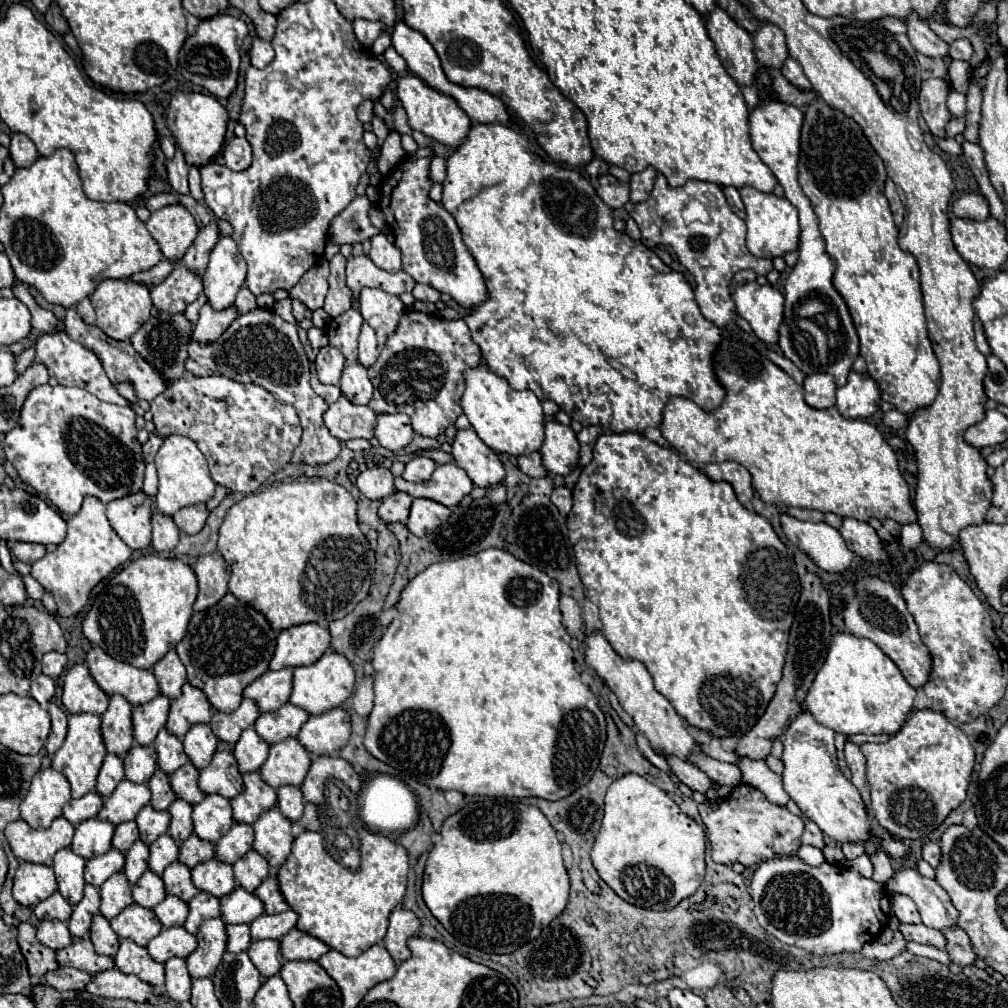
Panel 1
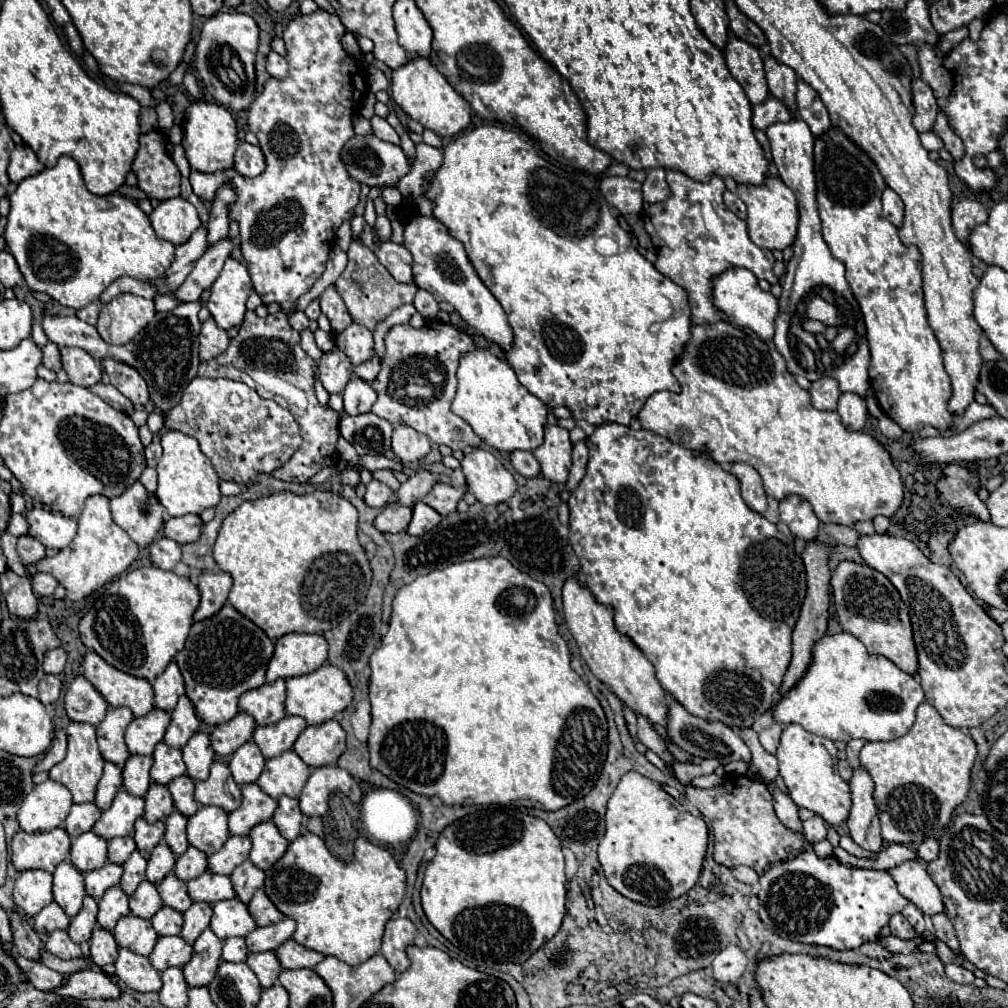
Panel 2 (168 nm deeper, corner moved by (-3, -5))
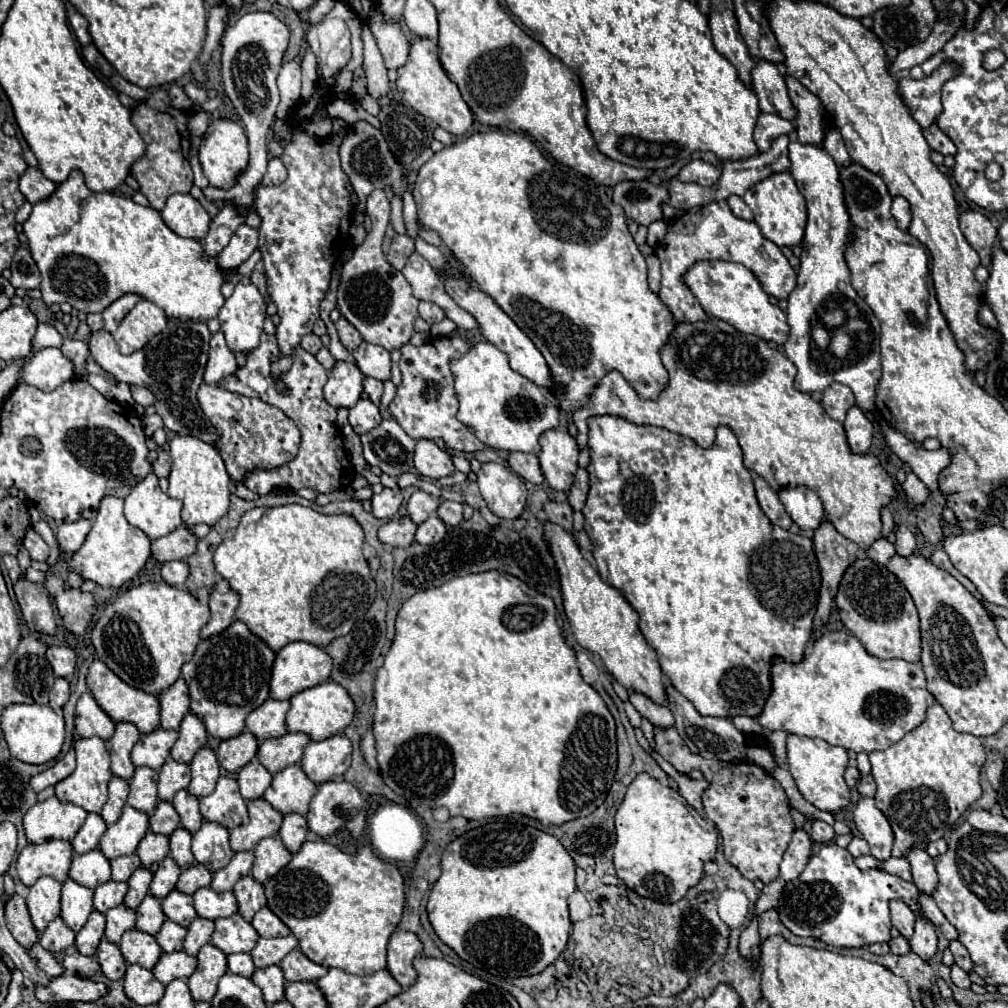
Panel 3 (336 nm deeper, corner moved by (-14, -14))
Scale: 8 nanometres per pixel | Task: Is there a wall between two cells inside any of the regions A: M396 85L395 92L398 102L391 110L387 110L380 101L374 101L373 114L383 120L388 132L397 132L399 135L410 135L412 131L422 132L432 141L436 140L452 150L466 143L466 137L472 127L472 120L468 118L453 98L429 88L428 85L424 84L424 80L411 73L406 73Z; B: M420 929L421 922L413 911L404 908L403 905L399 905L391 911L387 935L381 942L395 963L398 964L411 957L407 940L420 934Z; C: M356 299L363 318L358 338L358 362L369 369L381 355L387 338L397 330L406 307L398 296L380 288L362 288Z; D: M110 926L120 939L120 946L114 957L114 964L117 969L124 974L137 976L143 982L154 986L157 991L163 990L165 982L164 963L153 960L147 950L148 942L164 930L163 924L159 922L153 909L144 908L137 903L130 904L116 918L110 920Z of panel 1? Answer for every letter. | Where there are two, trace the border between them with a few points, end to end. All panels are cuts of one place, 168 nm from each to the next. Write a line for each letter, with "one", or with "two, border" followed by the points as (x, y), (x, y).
A: two, border (398, 101), (405, 110), (407, 123), (412, 130)
B: one
C: one
D: two, border (120, 939), (128, 937), (146, 947)

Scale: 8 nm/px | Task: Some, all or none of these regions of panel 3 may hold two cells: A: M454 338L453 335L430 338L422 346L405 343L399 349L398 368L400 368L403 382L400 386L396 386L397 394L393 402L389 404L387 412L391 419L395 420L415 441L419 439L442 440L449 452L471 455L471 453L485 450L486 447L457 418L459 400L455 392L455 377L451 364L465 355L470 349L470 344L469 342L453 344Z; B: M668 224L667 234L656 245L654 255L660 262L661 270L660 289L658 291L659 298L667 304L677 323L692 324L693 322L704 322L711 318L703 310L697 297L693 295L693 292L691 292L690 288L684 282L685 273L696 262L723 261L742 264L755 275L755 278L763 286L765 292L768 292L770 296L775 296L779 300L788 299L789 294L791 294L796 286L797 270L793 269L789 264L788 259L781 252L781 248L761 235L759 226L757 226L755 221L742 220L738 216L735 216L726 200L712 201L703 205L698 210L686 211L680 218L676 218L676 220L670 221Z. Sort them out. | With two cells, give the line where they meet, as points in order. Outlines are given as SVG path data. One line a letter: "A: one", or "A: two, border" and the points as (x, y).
A: one
B: one

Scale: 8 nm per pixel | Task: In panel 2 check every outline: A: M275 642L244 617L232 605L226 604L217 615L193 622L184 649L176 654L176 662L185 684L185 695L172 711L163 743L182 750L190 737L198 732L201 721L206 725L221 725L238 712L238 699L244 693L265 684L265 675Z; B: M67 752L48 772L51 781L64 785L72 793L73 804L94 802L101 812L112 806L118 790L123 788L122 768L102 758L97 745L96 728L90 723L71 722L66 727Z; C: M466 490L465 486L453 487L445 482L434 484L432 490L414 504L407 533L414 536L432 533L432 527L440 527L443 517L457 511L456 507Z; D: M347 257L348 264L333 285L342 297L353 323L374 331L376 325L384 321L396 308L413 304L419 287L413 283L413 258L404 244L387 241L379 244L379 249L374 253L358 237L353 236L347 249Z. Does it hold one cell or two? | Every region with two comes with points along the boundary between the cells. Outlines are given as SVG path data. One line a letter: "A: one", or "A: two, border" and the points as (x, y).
A: two, border (185, 694), (192, 704), (195, 714), (201, 720)
B: two, border (105, 761), (101, 777), (96, 785), (93, 801)
C: two, border (420, 501), (431, 506), (442, 517)
D: two, border (376, 253), (377, 260), (399, 282), (412, 283)

